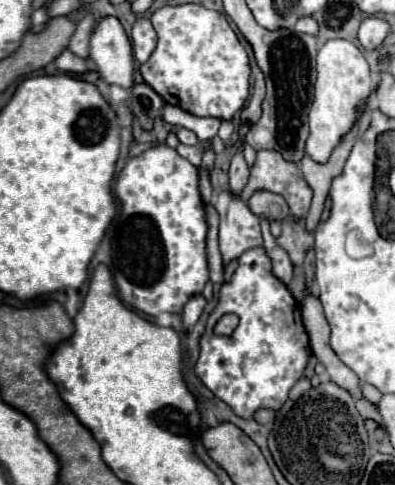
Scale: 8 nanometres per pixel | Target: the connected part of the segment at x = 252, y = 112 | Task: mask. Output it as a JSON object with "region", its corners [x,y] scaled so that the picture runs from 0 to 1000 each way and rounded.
{"region":[[[648,159],[648,167],[643,167],[643,188],[638,188],[638,200],[633,200],[633,212],[613,225],[613,237],[608,237],[618,254],[648,254],[648,249],[658,245],[658,216],[663,216],[668,192],[673,192],[668,163],[663,163],[663,159]]]}

